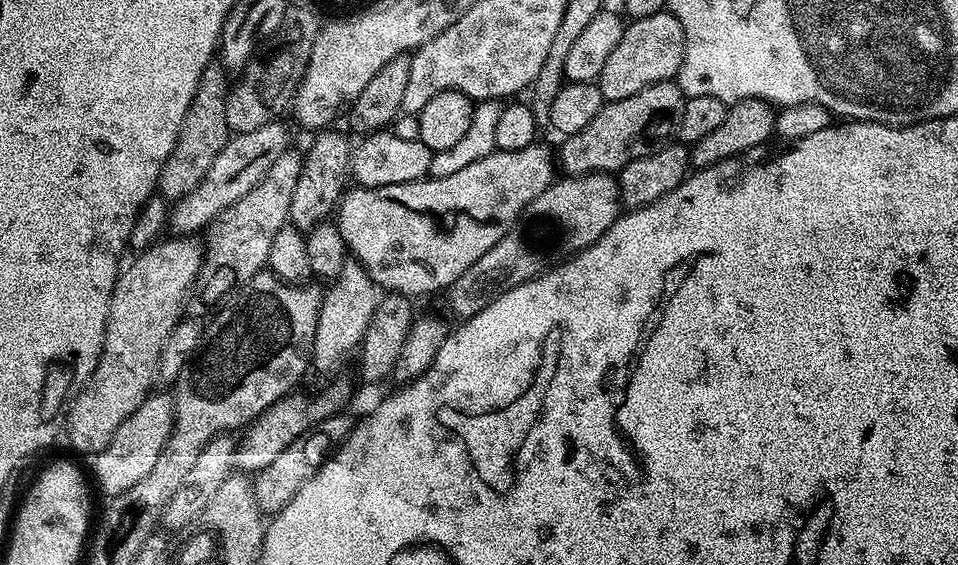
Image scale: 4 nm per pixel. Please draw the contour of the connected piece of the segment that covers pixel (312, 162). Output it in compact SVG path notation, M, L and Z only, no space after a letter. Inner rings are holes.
M324 130L320 136L304 152L304 169L298 178L298 186L294 190L294 198L290 202L288 219L291 227L297 228L305 234L325 223L328 216L333 215L334 209L339 205L341 196L344 195L350 184L350 165L352 152L350 144L343 140L336 130Z

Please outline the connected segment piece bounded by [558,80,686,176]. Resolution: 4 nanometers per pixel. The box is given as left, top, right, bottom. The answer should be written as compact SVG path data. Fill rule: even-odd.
M676 80L658 82L630 94L630 98L610 100L603 108L590 118L590 123L572 136L563 137L564 145L558 152L558 164L565 168L568 176L589 176L592 172L619 173L630 162L655 152L658 144L652 139L657 136L660 142L667 141L668 136L680 126L680 115L684 109L684 91Z

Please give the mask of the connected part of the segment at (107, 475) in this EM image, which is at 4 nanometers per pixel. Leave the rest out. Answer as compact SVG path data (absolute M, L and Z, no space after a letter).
M159 390L153 391L144 399L142 406L114 430L114 438L110 438L110 446L106 450L97 452L94 457L96 463L96 480L108 498L126 493L138 482L142 482L154 470L162 450L167 446L172 436L172 421L176 418L176 406L171 395Z

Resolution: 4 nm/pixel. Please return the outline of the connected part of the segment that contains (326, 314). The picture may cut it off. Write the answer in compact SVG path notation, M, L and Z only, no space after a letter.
M355 258L342 266L342 274L331 285L329 292L323 293L320 302L318 330L312 347L311 367L322 375L336 372L348 360L348 355L355 353L364 343L364 335L376 313L378 289L370 274Z

